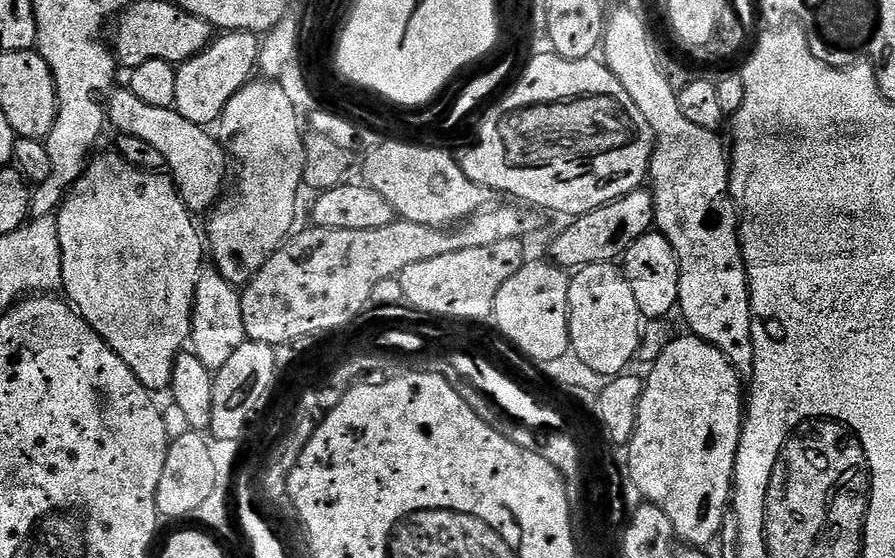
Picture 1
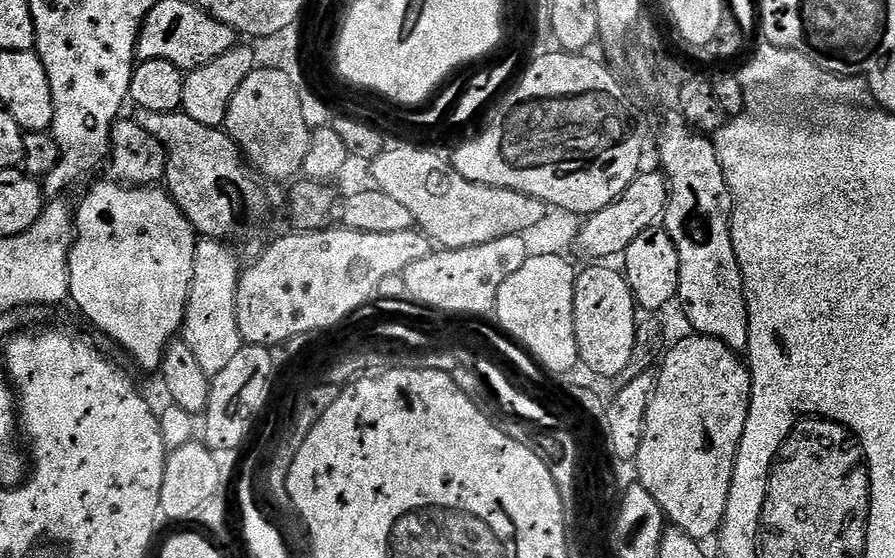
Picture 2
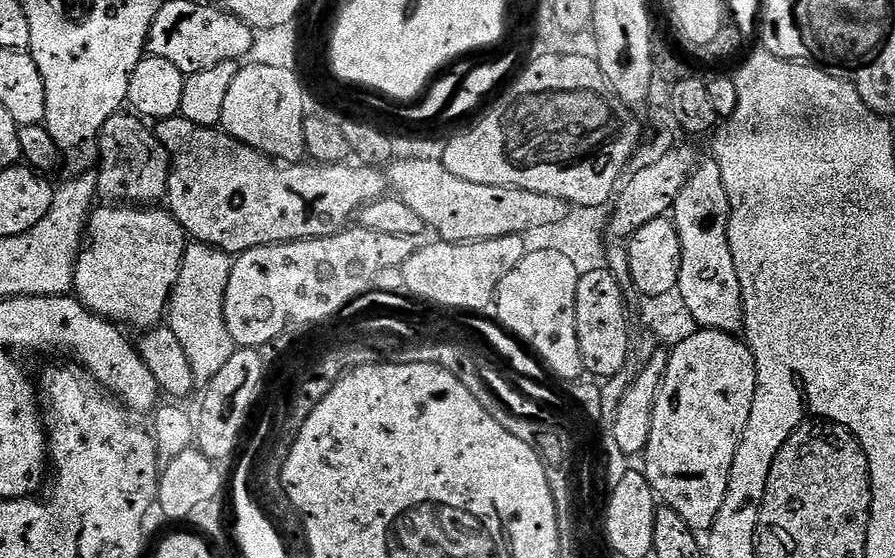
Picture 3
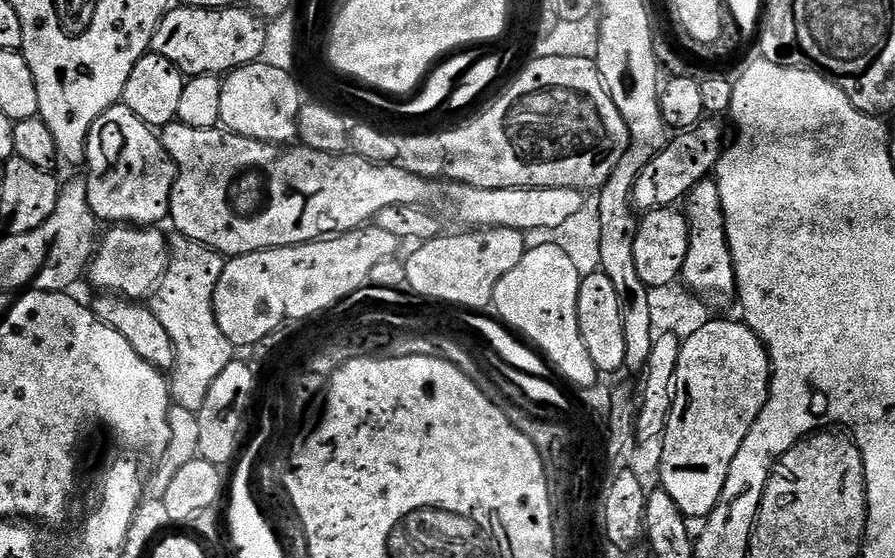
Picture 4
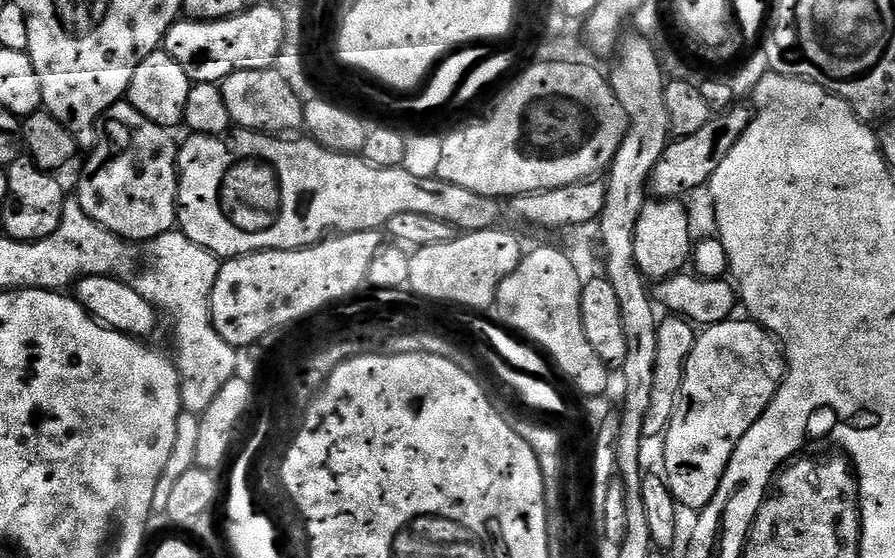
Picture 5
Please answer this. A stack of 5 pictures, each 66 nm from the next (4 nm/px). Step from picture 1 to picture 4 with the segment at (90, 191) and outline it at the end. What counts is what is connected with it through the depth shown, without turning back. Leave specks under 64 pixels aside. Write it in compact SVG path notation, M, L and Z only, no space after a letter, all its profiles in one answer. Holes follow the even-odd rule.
M112 226L107 229L109 232L103 233L98 247L92 257L90 267L87 269L87 279L92 279L92 284L104 294L115 294L123 296L126 300L144 302L149 299L159 289L165 274L168 272L168 262L170 259L170 240L166 235L160 233L159 227L138 228L135 226Z

